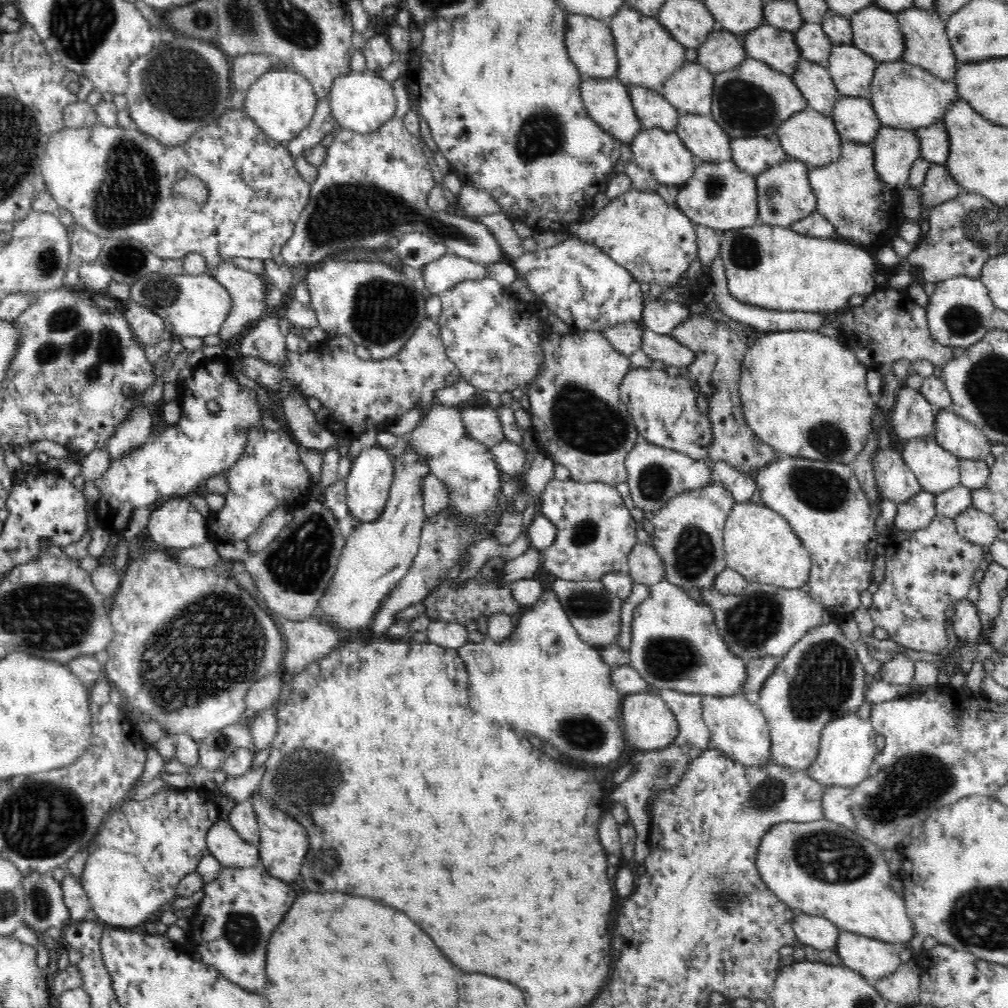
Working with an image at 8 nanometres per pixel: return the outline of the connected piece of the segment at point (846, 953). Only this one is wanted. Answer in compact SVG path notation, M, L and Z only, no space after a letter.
M839 929L836 951L846 967L875 982L890 976L902 965L902 945L890 944Z

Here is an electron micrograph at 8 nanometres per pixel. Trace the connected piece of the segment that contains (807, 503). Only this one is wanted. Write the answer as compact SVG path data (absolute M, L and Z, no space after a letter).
M788 457L760 469L755 478L760 490L761 502L767 508L780 514L790 523L793 531L810 553L810 576L807 583L814 601L824 610L840 608L840 614L859 608L860 594L873 582L872 570L877 556L876 522L880 516L879 504L872 505L862 491L862 486L854 473L852 465L839 462L822 462L800 457Z

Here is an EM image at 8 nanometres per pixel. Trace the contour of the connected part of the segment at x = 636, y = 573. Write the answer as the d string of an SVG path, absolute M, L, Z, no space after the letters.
M636 543L627 558L629 574L634 583L652 586L665 578L665 568L651 544Z

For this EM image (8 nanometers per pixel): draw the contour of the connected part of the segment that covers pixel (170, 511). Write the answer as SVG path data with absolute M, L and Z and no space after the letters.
M178 497L152 512L147 531L161 550L186 550L209 542L208 527L207 518Z

